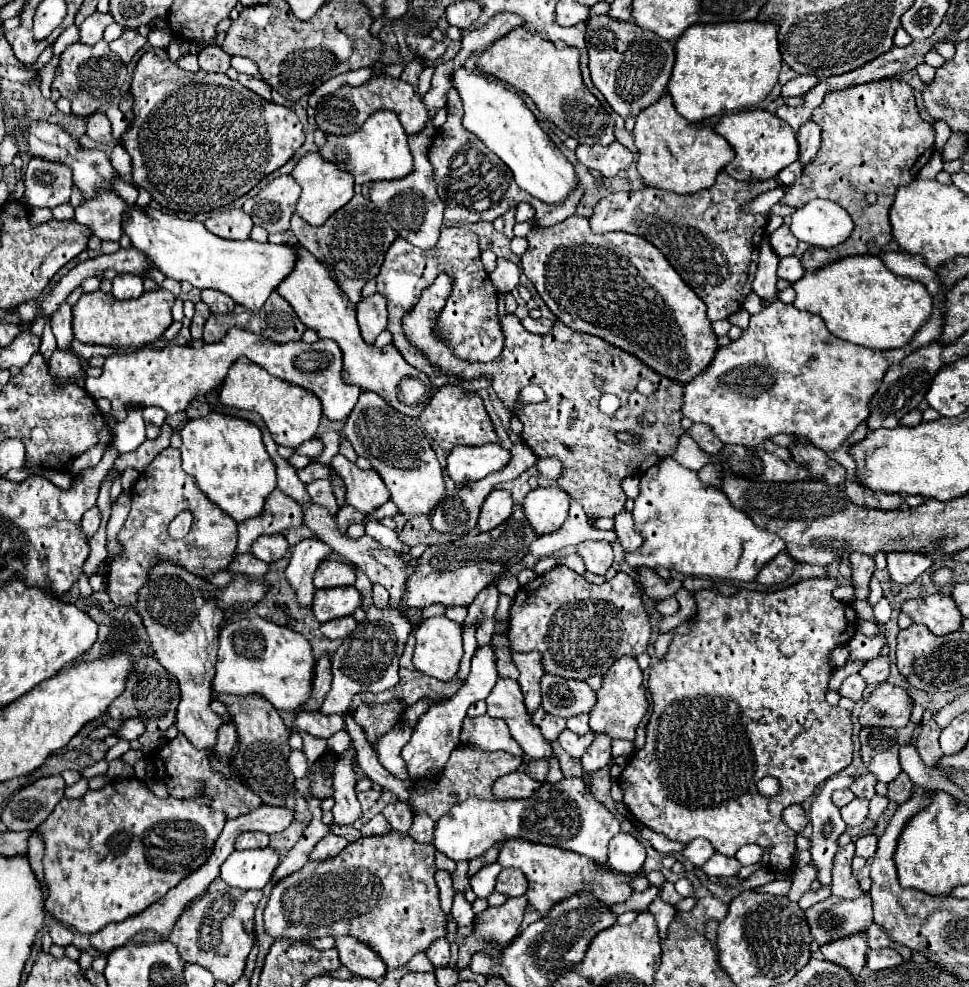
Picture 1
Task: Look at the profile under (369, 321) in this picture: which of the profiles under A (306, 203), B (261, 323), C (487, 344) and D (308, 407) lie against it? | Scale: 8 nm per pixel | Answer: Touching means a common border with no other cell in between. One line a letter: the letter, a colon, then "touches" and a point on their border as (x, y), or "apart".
A: apart
B: apart
C: touches (386, 306)
D: apart

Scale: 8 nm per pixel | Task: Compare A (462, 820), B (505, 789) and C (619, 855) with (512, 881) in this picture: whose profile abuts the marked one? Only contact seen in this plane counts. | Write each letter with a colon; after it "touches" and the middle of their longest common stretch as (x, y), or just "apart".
A: apart
B: apart
C: apart

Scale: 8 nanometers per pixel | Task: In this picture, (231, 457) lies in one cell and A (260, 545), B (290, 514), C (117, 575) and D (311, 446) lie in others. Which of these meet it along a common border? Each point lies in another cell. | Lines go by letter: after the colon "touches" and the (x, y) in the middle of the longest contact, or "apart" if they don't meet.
A: apart
B: touches (261, 510)
C: touches (202, 491)
D: apart

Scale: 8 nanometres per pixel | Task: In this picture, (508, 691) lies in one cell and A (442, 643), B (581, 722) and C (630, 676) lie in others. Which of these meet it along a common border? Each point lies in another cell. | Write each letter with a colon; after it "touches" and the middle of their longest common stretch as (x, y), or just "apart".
A: apart
B: apart
C: apart

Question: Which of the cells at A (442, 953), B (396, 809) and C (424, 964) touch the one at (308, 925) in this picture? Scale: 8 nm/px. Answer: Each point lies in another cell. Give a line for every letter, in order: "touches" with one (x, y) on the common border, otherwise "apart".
A: touches (433, 941)
B: touches (399, 832)
C: touches (414, 955)

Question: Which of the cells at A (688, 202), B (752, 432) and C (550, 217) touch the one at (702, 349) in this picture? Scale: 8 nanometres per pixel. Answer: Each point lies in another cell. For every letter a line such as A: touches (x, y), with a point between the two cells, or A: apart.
A: touches (664, 256)
B: touches (703, 369)
C: touches (555, 224)

